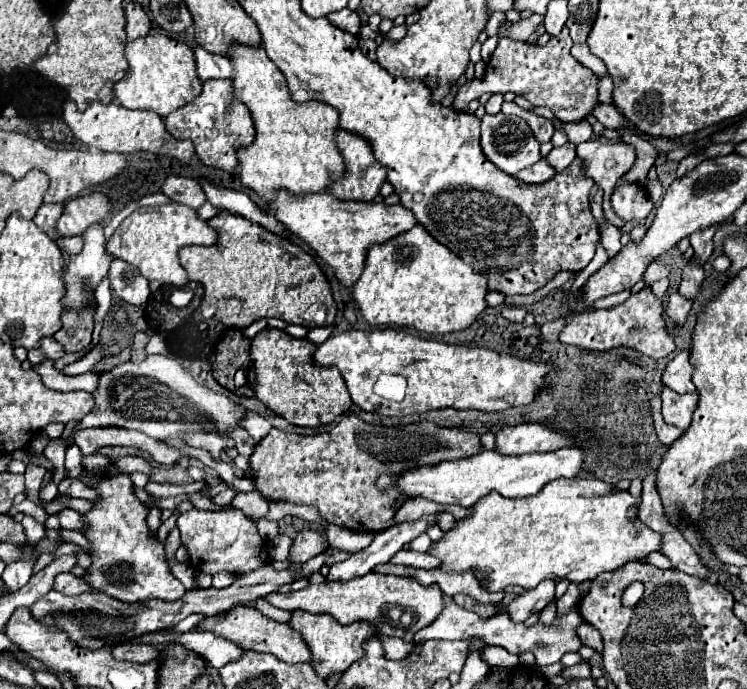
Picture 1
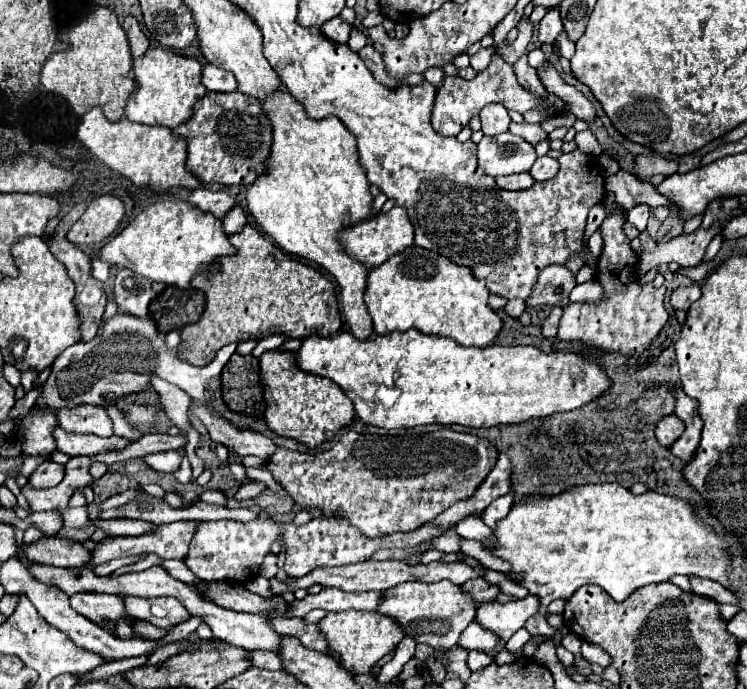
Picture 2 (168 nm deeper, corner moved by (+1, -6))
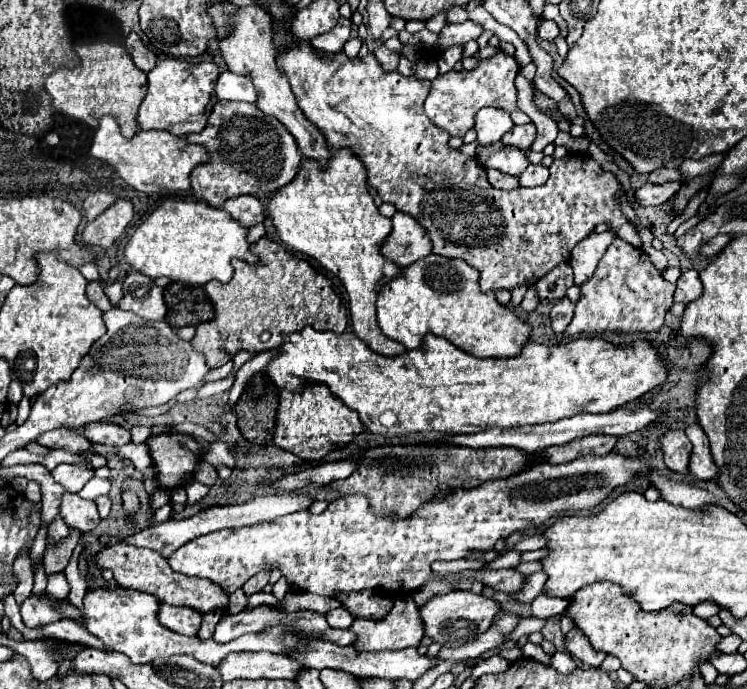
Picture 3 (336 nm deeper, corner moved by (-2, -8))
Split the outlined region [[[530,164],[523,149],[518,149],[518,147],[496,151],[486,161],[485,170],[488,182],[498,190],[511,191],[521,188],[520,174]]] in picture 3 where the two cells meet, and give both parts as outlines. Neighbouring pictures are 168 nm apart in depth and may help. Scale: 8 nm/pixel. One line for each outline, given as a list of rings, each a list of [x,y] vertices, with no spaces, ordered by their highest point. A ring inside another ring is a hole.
[[[510,147],[510,149],[502,149],[491,154],[486,161],[485,168],[492,168],[504,174],[520,177],[520,174],[530,164],[528,157],[523,153],[523,149]]]
[[[485,168],[488,182],[498,190],[511,191],[520,187],[519,177],[504,174],[492,168]]]

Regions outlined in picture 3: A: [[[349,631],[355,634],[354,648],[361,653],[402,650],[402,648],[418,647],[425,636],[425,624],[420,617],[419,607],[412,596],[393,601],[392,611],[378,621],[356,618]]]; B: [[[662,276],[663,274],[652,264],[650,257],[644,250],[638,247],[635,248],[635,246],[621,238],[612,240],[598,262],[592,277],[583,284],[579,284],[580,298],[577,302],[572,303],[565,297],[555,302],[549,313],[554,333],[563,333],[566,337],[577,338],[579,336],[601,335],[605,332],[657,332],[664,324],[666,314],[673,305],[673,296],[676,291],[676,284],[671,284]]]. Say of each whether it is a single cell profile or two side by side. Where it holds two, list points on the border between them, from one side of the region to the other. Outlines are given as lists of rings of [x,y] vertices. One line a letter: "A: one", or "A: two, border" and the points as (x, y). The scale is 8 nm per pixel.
A: one
B: two, border (575, 303), (573, 316), (563, 330), (563, 333)

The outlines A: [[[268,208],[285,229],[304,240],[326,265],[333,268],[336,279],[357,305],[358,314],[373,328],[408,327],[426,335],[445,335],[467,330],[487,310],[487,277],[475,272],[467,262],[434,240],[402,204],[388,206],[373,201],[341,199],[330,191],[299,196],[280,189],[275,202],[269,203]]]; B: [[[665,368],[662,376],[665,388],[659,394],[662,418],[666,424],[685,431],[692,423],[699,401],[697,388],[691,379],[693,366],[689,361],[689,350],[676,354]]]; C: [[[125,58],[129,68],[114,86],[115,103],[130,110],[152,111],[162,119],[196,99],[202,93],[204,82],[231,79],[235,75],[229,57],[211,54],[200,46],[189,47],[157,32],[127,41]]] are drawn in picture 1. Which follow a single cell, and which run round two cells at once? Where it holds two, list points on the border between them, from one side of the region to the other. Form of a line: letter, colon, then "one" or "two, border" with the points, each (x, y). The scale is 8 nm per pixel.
A: two, border (416, 222), (406, 232), (382, 244), (374, 244), (367, 251), (362, 272), (350, 293)
B: two, border (665, 387), (674, 389), (678, 393), (696, 393)
C: two, border (194, 48), (196, 73), (203, 82)

